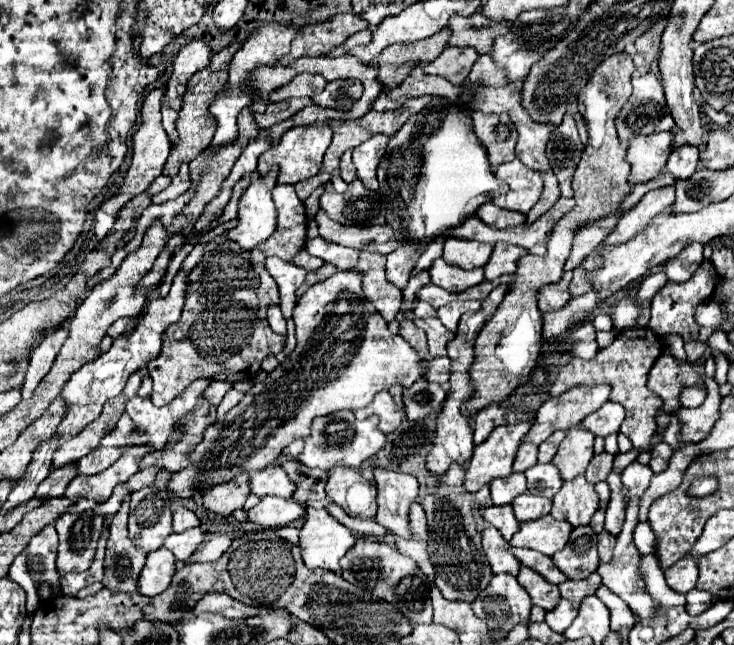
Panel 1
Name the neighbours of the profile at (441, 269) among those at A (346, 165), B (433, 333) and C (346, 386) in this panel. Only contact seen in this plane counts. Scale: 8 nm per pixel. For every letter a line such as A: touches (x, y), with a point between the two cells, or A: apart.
A: apart
B: apart
C: apart

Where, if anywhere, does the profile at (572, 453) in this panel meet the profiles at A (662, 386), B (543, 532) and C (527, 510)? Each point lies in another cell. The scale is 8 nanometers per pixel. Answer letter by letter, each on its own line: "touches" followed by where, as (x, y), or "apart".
A: apart
B: apart
C: apart

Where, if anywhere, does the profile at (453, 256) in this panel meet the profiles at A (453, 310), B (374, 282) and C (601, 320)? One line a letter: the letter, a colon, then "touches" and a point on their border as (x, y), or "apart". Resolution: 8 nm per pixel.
A: apart
B: apart
C: apart

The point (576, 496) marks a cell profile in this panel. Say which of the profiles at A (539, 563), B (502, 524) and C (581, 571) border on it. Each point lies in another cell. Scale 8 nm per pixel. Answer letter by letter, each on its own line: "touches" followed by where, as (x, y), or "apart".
A: apart
B: apart
C: touches (581, 525)

